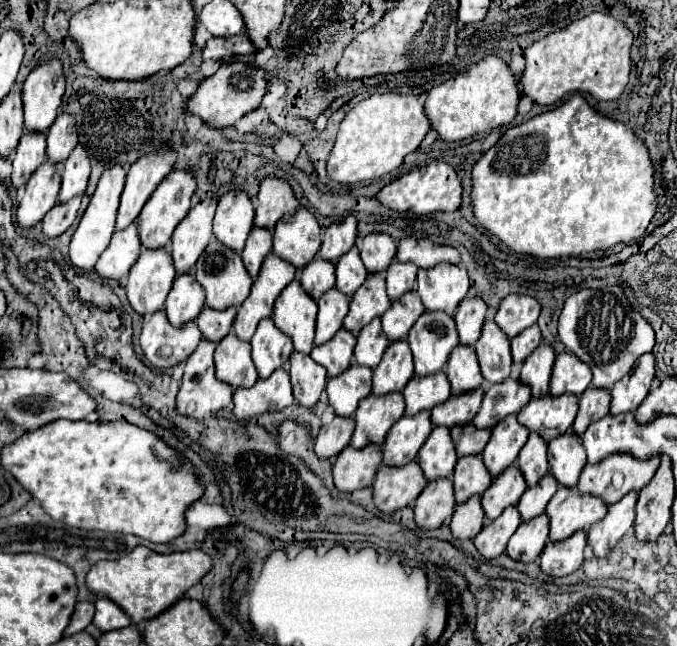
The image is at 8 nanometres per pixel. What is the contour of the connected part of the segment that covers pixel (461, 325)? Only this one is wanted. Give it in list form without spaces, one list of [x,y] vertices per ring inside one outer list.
[[[467,297],[461,301],[455,313],[455,321],[459,331],[459,341],[463,345],[473,345],[479,339],[485,313],[487,313],[487,305],[481,297]]]

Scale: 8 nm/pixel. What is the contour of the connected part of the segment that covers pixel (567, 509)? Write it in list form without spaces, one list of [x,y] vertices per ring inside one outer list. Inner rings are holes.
[[[559,485],[557,493],[547,505],[547,515],[551,519],[549,539],[561,541],[573,535],[575,531],[587,531],[595,521],[601,521],[605,513],[607,507],[601,497],[581,493],[577,487],[569,489]]]

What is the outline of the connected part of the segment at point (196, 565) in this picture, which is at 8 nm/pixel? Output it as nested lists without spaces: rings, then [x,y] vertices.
[[[137,547],[119,561],[99,561],[93,565],[87,575],[87,587],[97,595],[105,595],[115,601],[133,623],[143,623],[155,619],[177,603],[189,587],[197,585],[203,575],[211,571],[211,567],[211,557],[201,549],[159,555],[147,547]]]

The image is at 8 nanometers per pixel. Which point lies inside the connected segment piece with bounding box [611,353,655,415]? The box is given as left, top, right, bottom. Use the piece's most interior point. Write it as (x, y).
(629, 392)

